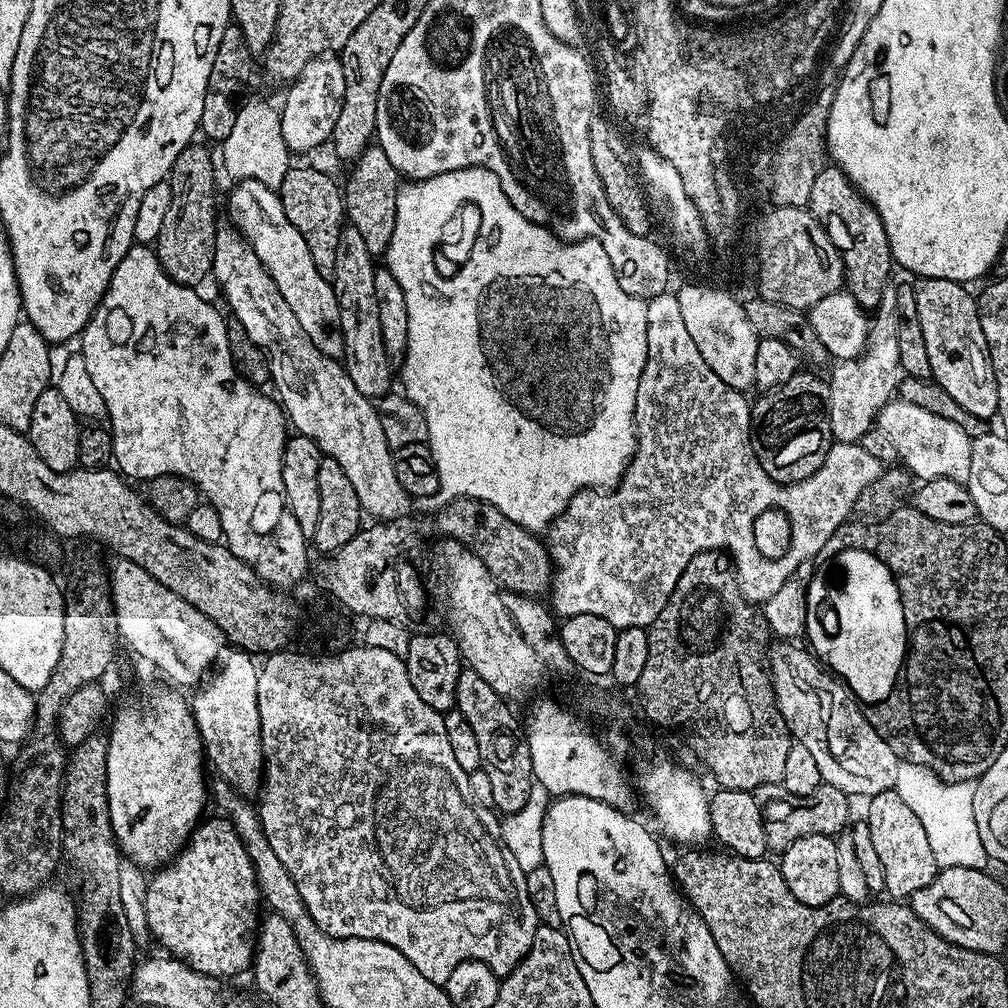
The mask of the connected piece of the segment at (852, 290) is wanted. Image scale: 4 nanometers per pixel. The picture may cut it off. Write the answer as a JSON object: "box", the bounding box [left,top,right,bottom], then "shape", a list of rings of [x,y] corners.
{"box":[807,166,894,309],"shape":[[[835,166],[821,168],[818,178],[814,178],[807,209],[815,220],[823,223],[830,242],[834,242],[840,251],[846,291],[858,301],[861,308],[876,309],[882,299],[883,288],[890,284],[888,275],[894,269],[886,226],[882,226],[878,210],[848,181],[844,171]]]}

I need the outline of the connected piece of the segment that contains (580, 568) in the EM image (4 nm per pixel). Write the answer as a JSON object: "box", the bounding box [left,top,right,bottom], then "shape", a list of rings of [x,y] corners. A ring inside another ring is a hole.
{"box":[546,291,884,630],"shape":[[[666,291],[660,296],[655,296],[654,299],[647,301],[647,305],[646,326],[648,329],[646,330],[646,342],[648,343],[648,353],[646,354],[646,366],[642,370],[642,378],[638,382],[636,409],[634,410],[636,451],[632,453],[632,459],[628,461],[628,469],[624,472],[624,477],[621,478],[620,483],[615,485],[612,491],[581,490],[577,492],[570,503],[565,506],[563,512],[552,521],[546,532],[546,535],[548,535],[548,538],[546,536],[548,557],[552,559],[554,569],[554,579],[550,585],[551,611],[560,618],[567,618],[574,614],[598,614],[598,618],[606,618],[606,622],[610,622],[610,626],[614,626],[617,630],[621,628],[647,628],[648,625],[654,622],[654,618],[658,618],[658,614],[662,614],[670,594],[674,594],[674,586],[678,582],[682,570],[686,570],[689,562],[700,552],[722,550],[722,512],[724,512],[722,506],[726,506],[726,512],[728,512],[730,502],[734,504],[734,500],[738,500],[738,502],[744,500],[748,504],[748,506],[744,504],[746,510],[763,510],[765,514],[771,513],[771,508],[776,508],[782,512],[786,520],[785,527],[788,531],[786,550],[782,550],[782,552],[778,550],[778,554],[768,554],[768,546],[766,546],[766,560],[756,562],[756,558],[754,558],[754,562],[750,562],[750,568],[748,568],[748,558],[740,558],[739,562],[734,565],[736,580],[740,583],[739,595],[753,605],[763,605],[765,600],[769,600],[771,596],[778,594],[778,590],[782,590],[786,578],[790,578],[790,574],[794,574],[794,570],[798,570],[798,566],[802,566],[802,562],[813,561],[820,554],[822,546],[847,521],[849,517],[847,515],[853,513],[856,500],[864,486],[878,478],[884,469],[884,466],[876,458],[871,457],[859,443],[835,441],[828,449],[828,454],[820,464],[818,471],[810,478],[792,484],[780,484],[776,480],[772,480],[766,474],[766,470],[762,470],[762,466],[752,449],[750,400],[747,400],[749,397],[743,392],[726,386],[726,382],[722,382],[722,378],[718,378],[718,374],[714,374],[714,370],[710,370],[710,366],[706,366],[702,354],[698,354],[698,346],[694,346],[694,341],[690,339],[690,334],[686,331],[686,322],[682,322],[682,310],[678,310],[678,298],[675,294]]]}

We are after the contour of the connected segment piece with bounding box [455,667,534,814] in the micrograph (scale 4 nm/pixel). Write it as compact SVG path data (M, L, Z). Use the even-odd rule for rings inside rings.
M469 667L461 671L456 687L455 711L461 712L474 730L474 739L478 741L480 751L480 766L486 778L490 778L490 790L494 794L491 807L497 808L500 814L522 810L530 798L534 783L528 737L522 720L512 713L511 707L513 705L497 694L482 674Z

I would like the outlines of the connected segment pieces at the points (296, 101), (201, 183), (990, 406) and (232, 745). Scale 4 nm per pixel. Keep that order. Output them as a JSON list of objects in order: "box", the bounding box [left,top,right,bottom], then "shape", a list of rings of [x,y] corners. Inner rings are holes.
[{"box":[280,55,346,153],"shape":[[[335,55],[315,56],[302,70],[298,79],[287,85],[288,97],[282,103],[280,121],[282,138],[289,153],[312,152],[319,144],[327,145],[332,139],[334,122],[344,105],[346,78],[342,78],[342,66]]]},{"box":[154,142,216,286],"shape":[[[193,142],[178,154],[170,175],[170,210],[166,210],[166,219],[154,251],[160,269],[174,282],[185,286],[200,286],[209,279],[214,262],[214,242],[216,241],[216,168],[212,165],[212,156],[199,142]]]},{"box":[915,278,1000,421],"shape":[[[924,278],[915,285],[918,319],[922,324],[923,342],[926,342],[927,357],[930,358],[931,379],[935,380],[962,410],[975,414],[980,420],[991,421],[1000,411],[998,406],[998,382],[992,359],[988,357],[988,343],[982,334],[980,305],[975,295],[967,292],[963,283],[946,278]]]},{"box":[190,650,266,798],"shape":[[[243,650],[225,651],[218,661],[218,667],[207,677],[208,685],[190,700],[192,715],[200,731],[200,741],[204,743],[205,757],[211,767],[212,764],[216,767],[215,775],[245,798],[252,798],[255,792],[257,795],[266,779],[258,714],[260,673],[258,664],[252,660],[255,659]]]}]

